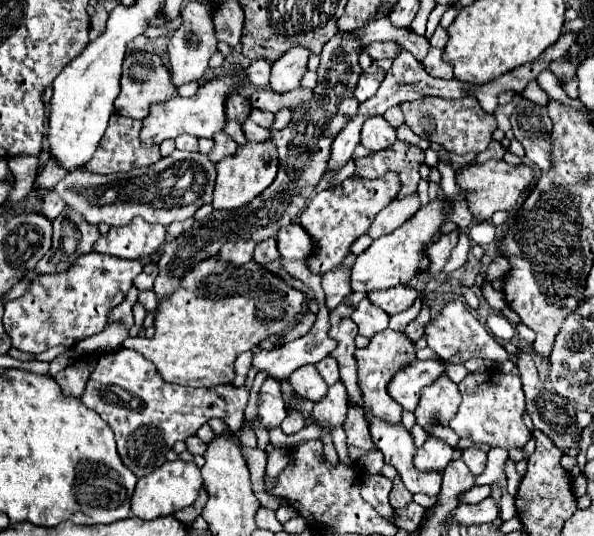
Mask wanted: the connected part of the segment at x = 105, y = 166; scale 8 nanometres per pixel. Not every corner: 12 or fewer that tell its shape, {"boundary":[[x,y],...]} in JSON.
{"boundary":[[114,113],[90,173],[108,175],[162,159],[142,143],[142,121]]}

